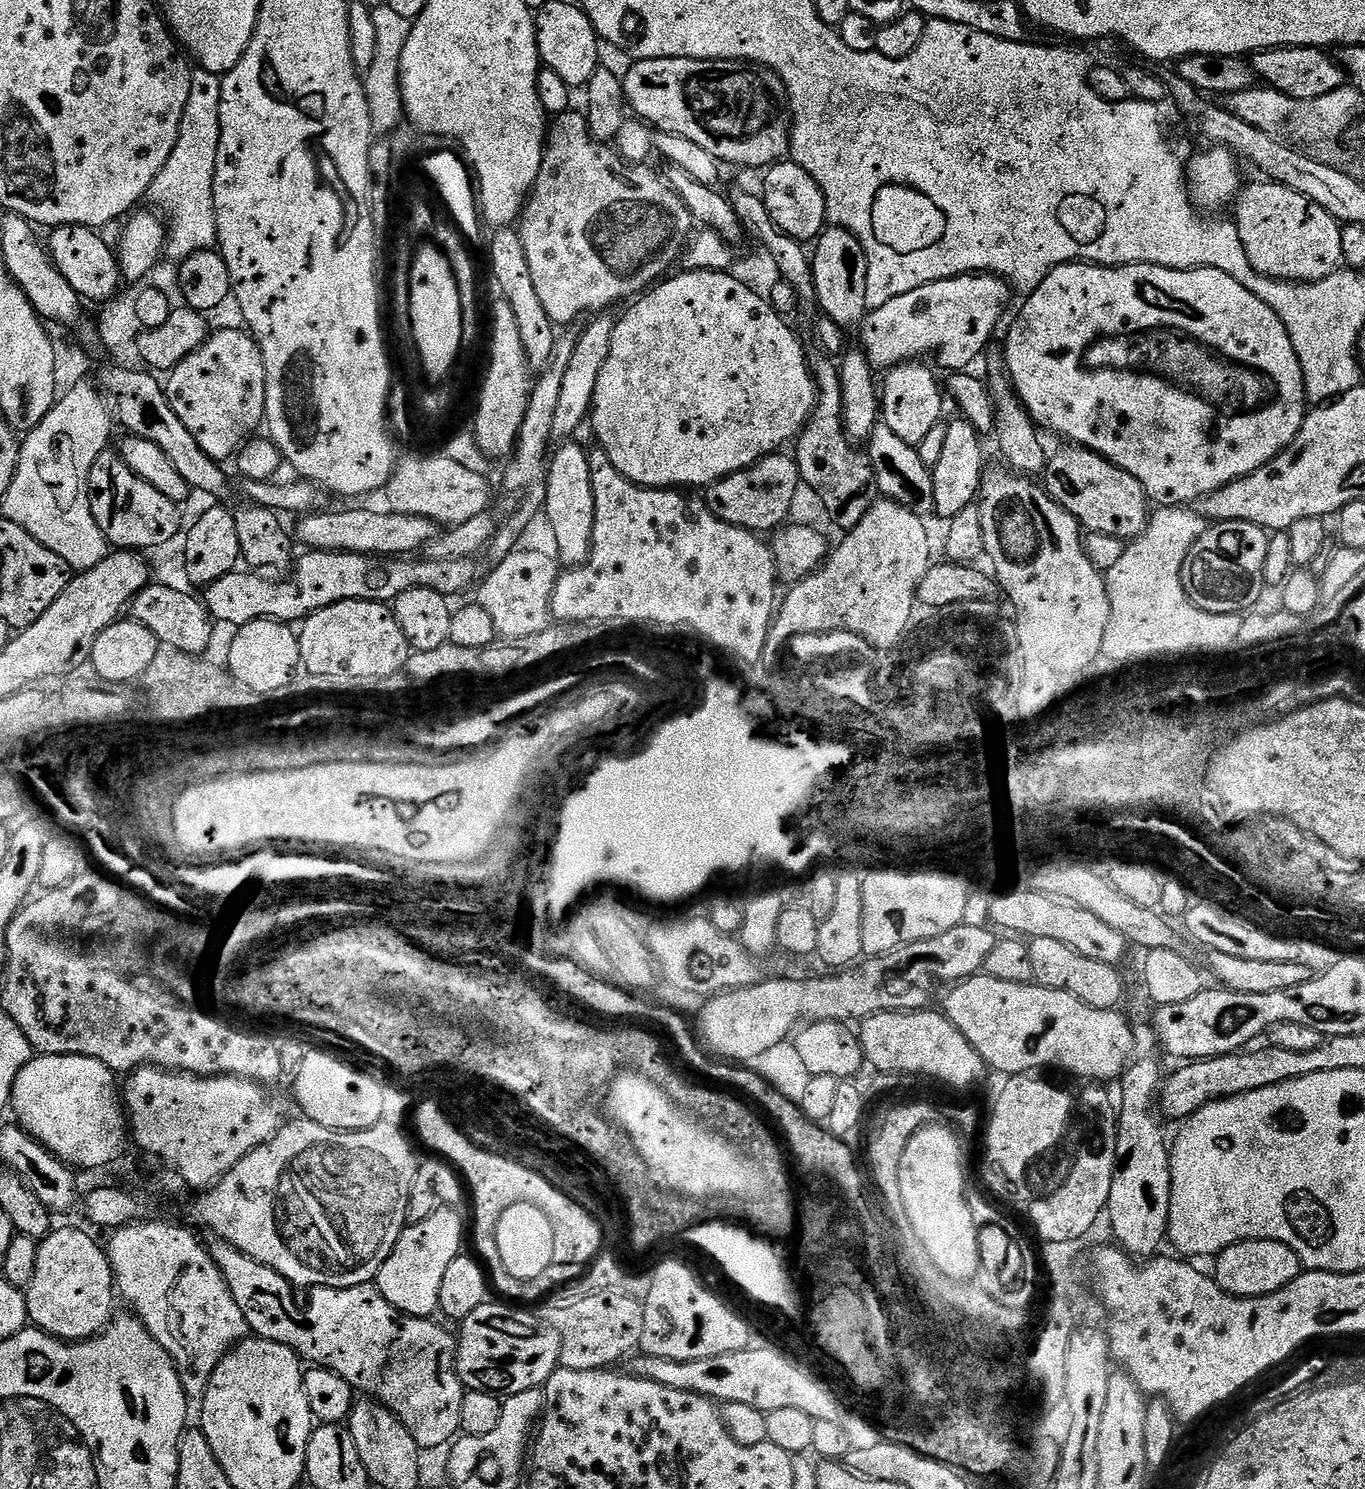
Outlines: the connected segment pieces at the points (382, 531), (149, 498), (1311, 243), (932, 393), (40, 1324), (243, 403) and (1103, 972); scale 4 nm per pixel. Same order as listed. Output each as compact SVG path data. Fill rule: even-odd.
M361 506L348 508L345 512L320 512L313 511L311 514L305 515L304 520L297 526L296 532L294 528L294 536L297 541L300 540L308 550L317 552L361 552L364 555L378 558L378 555L388 556L387 558L402 558L407 554L416 554L420 547L431 545L438 536L438 524L428 517L415 516L414 514L390 513L390 514L374 514L373 511L366 510Z
M105 450L94 462L94 466L88 475L88 488L90 506L102 534L108 540L109 545L120 550L151 550L167 539L173 538L181 528L181 509L166 494L158 494L154 486L142 482L138 474L126 466L126 462L120 457L119 451Z
M1273 182L1262 183L1264 184L1256 184L1253 188L1245 187L1234 204L1234 222L1238 228L1247 230L1248 227L1260 227L1264 231L1243 233L1244 248L1248 251L1250 262L1262 275L1269 276L1272 280L1325 280L1328 275L1337 271L1342 260L1340 228L1332 228L1333 217L1321 210L1306 212L1312 208L1310 201L1304 196L1294 194L1290 188ZM1260 211L1284 212L1277 216L1252 216L1252 212Z
M909 362L899 364L887 373L882 380L882 423L890 426L902 442L918 446L936 424L941 423L946 396L942 384L936 381L936 376L927 368L924 362Z
M59 1228L39 1241L36 1249L34 1278L28 1283L24 1298L28 1318L35 1327L60 1340L90 1340L101 1335L114 1316L112 1263L94 1237L76 1228Z
M228 328L211 333L168 377L164 389L169 404L211 459L217 462L231 459L259 424L261 427L265 408L265 362L247 331Z
M1035 937L1028 944L1028 957L1032 967L1031 979L1043 988L1053 988L1070 993L1074 998L1098 1010L1119 1009L1124 996L1124 980L1115 963L1098 962L1093 956L1082 954L1058 938Z

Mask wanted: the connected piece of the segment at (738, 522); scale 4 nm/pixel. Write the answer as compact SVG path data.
M780 455L761 456L747 468L739 468L737 472L731 472L728 476L723 476L722 479L707 485L707 508L719 520L724 520L739 528L746 528L750 532L762 534L766 528L777 529L789 519L787 518L788 511L792 508L796 487L801 487L802 484L795 459L791 455Z

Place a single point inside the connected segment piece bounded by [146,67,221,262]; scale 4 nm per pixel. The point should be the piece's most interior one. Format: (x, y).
(184, 189)

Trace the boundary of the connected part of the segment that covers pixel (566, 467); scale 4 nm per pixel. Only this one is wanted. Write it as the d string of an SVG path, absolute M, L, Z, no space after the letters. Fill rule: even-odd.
M564 442L560 449L553 451L548 466L548 481L546 482L546 502L543 515L548 516L548 528L552 531L552 540L556 543L559 559L565 560L565 565L579 566L588 559L588 553L592 550L592 535L594 534L594 514L596 503L592 493L592 462L589 453L584 453L584 448L576 442Z

